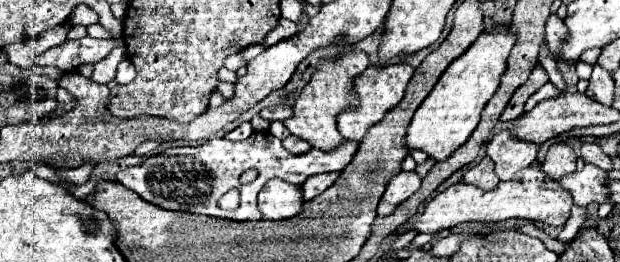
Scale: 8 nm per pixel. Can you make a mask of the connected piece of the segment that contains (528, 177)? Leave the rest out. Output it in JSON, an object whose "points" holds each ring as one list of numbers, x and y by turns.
{"points":[[525,168,519,172,515,180,497,184,495,190,483,192,477,186,469,184,453,184,445,192,437,194,423,212,417,212,409,222,401,224,401,230,417,232,417,234,435,234,445,228,453,228,461,222,499,222,509,218,525,218,531,222,543,222,551,226,563,226,569,218,573,206,573,198,541,168]]}

